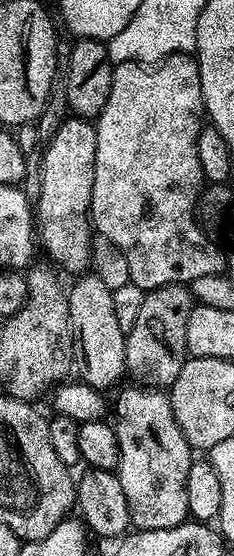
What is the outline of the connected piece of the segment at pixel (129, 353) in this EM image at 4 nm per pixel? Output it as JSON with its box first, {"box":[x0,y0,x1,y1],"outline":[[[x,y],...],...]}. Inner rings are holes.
{"box":[124,283,193,389],"outline":[[[167,283],[145,294],[142,309],[138,309],[138,318],[134,321],[134,329],[127,331],[124,336],[124,362],[127,370],[132,370],[140,378],[137,380],[141,384],[164,389],[176,380],[178,373],[182,373],[182,365],[190,357],[186,345],[186,327],[193,306],[192,292],[182,283]]]}

